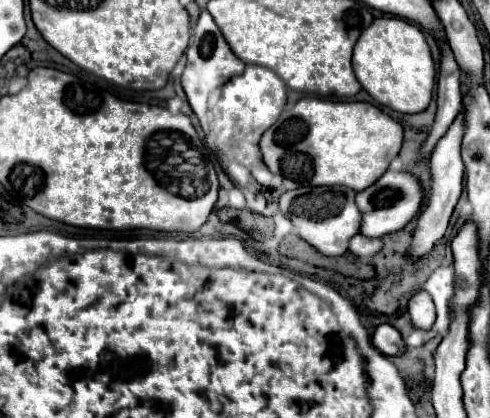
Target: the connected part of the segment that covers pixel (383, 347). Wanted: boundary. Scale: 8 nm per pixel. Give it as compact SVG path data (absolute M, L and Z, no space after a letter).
M381 324L377 326L375 334L373 334L373 344L385 354L385 356L397 356L399 352L403 354L407 350L401 332L397 328L393 328L391 324Z

